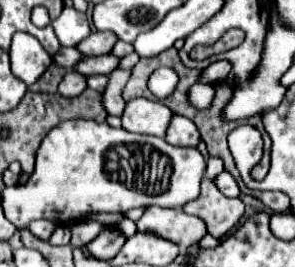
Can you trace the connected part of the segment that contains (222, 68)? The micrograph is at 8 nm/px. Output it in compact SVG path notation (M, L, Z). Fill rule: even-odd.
M215 61L213 65L209 65L205 69L207 75L201 77L201 83L215 83L215 81L223 81L231 71L231 63L229 61Z

